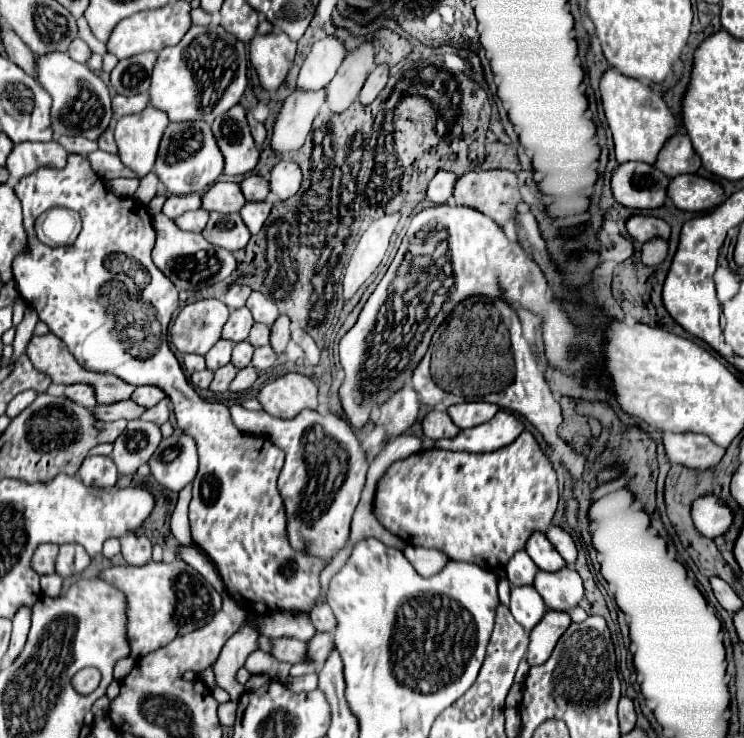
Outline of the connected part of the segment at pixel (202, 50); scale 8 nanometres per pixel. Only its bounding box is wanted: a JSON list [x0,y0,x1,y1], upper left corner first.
[149,26,247,122]

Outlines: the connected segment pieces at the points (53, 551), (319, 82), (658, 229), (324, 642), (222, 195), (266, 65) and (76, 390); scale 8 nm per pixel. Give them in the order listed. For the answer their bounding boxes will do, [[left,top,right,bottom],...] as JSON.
[[33,544,59,574],[297,34,345,90],[625,214,671,244],[307,634,333,666],[203,182,247,214],[249,34,297,94],[65,384,97,408]]

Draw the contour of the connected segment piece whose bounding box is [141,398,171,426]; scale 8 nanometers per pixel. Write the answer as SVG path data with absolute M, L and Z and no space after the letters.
M163 398L159 404L155 404L153 408L149 408L141 420L147 420L147 422L155 422L157 426L165 424L169 420L169 412L171 412L171 400L169 398Z

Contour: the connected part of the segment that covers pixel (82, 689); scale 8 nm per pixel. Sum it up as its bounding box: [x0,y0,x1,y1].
[73,668,101,695]

